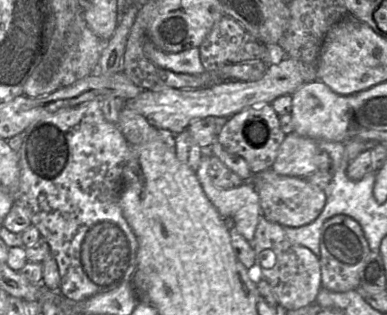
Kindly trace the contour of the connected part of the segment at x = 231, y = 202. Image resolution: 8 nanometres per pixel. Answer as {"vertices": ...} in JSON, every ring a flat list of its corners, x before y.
{"vertices":[[203,151,197,178,207,198,222,218,233,225,247,241,252,243,256,228,262,216,260,199,251,182,224,190,213,185,209,175,210,155]]}

